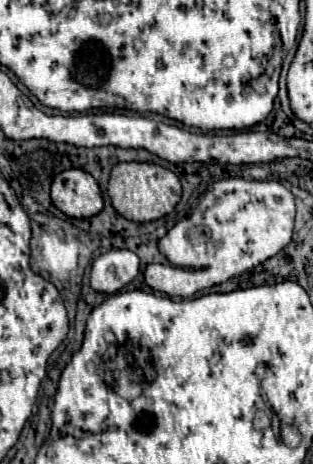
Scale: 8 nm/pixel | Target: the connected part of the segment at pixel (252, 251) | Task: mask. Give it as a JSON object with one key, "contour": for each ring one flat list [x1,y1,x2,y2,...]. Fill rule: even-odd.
{"contour":[[221,179,201,197,199,205,181,219,157,247,171,265,207,269,209,281,221,284,277,255,293,235,295,197,277,181]]}

